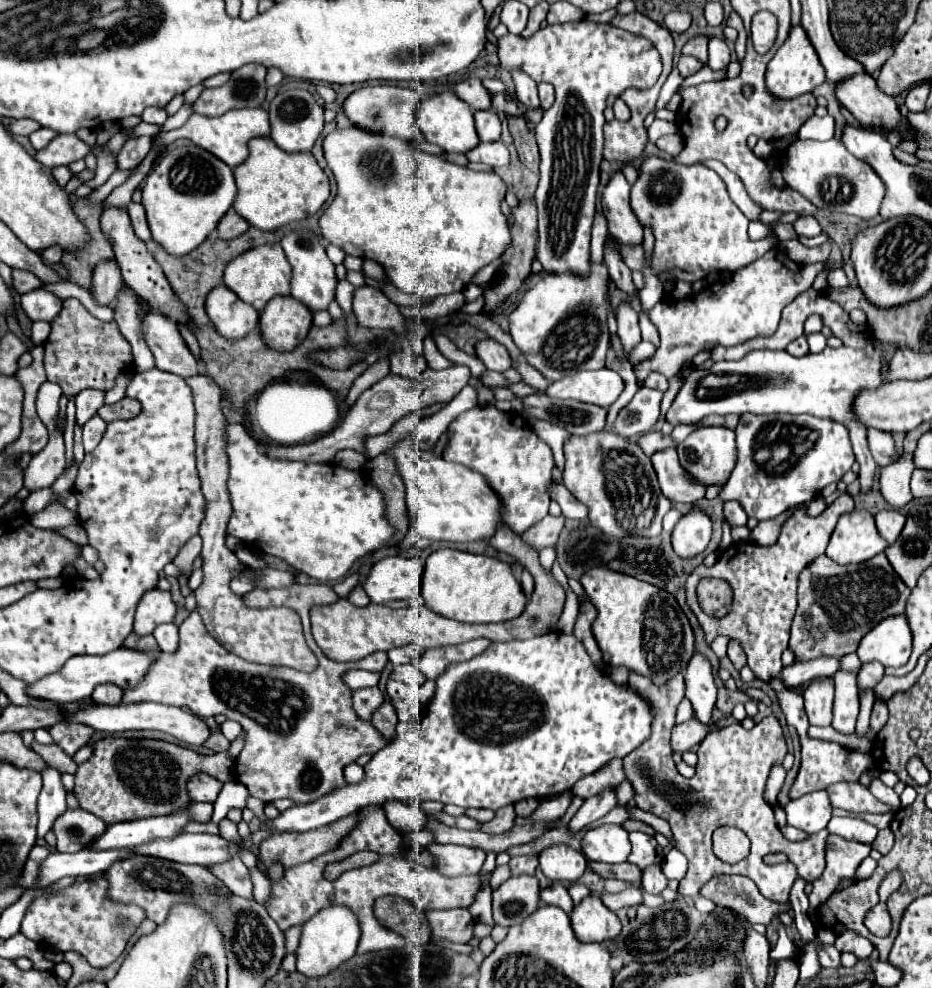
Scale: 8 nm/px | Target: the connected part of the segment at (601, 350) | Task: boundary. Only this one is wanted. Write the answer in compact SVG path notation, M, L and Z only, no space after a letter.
M590 262L588 274L544 272L544 276L522 296L510 314L512 340L548 382L560 380L562 372L604 368L610 342L608 288L610 274L604 262Z

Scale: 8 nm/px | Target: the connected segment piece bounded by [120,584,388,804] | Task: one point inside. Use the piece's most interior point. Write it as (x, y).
(300, 730)

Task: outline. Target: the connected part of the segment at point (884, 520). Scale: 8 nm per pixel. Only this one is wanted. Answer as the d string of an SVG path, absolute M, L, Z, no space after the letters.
M880 510L876 514L876 526L878 526L880 536L888 544L892 544L904 528L904 520L906 520L906 516L900 510Z

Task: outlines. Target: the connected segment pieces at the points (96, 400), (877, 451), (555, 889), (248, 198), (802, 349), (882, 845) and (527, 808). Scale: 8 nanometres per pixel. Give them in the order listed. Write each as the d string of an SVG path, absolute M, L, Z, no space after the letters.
M82 390L76 396L76 424L84 426L92 416L96 416L98 408L104 404L104 392L100 390Z
M868 430L868 444L870 444L870 452L878 466L894 464L900 458L900 454L896 452L896 446L894 446L892 434L886 434L880 430Z
M554 882L554 884L546 886L546 888L540 892L540 902L542 902L542 904L554 904L554 906L560 906L566 914L572 912L572 908L574 908L572 898L570 898L566 886L560 884L560 882Z
M252 138L248 142L248 148L250 156L246 158L246 162L234 168L234 178L238 186L238 194L234 198L234 210L242 218L246 218L252 226L260 230L276 230L284 224L304 220L316 214L324 206L324 202L330 196L330 180L312 154L286 154L284 150L278 150L278 146L274 146L272 138Z
M800 336L800 338L796 338L794 342L790 342L786 350L788 350L790 354L794 354L794 356L808 354L808 342L806 342L806 338L804 338L804 336Z
M890 828L879 830L877 837L872 843L872 848L879 851L882 855L886 855L894 845L894 835Z
M528 798L528 800L518 802L518 806L514 806L514 810L516 810L516 816L520 816L520 818L528 818L530 814L536 812L538 806L540 806L540 800L538 800L538 798Z

